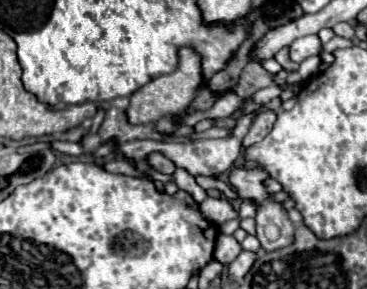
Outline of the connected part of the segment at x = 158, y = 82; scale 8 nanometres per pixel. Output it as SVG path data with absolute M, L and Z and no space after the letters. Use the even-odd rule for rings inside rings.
M180 47L176 71L172 71L170 75L160 75L160 77L152 79L150 83L146 83L136 93L132 93L130 107L126 109L128 119L130 119L130 123L152 123L152 121L158 121L160 117L180 113L200 95L200 91L204 87L208 87L208 81L202 73L202 55L190 47Z

